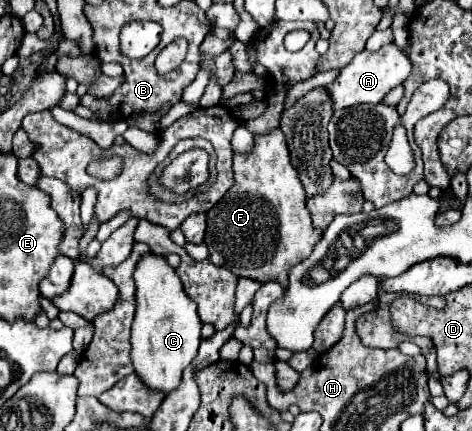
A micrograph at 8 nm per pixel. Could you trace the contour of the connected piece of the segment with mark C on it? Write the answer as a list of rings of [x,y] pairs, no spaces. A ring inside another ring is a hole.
[[[147,253],[135,269],[137,311],[131,329],[131,361],[135,375],[151,389],[163,395],[175,391],[185,367],[195,359],[201,343],[201,321],[197,305],[183,291],[175,269],[161,255]]]

